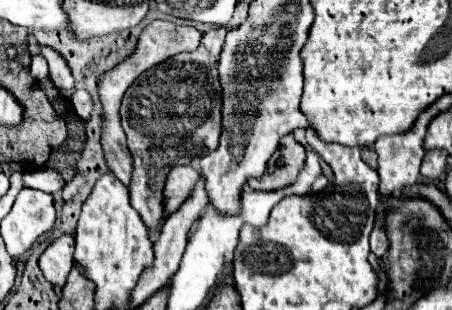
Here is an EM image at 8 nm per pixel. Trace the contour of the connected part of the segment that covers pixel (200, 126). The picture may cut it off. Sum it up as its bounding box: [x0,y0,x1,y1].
[121,28,229,228]

